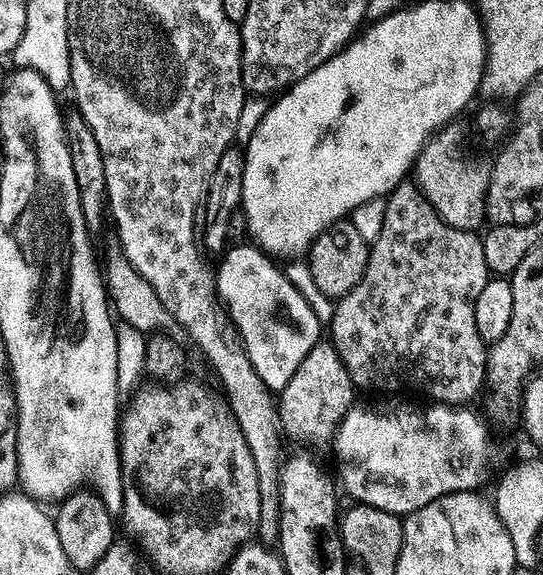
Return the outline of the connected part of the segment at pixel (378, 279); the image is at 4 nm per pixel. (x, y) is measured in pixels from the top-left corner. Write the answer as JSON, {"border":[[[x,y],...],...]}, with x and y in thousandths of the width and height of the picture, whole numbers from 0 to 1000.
{"border":[[[742,313],[727,329],[718,330],[709,344],[709,374],[705,376],[705,398],[698,410],[683,424],[680,437],[680,457],[661,487],[657,499],[637,511],[619,527],[610,555],[613,567],[613,588],[610,598],[621,609],[628,631],[635,637],[643,657],[652,673],[665,678],[762,678],[768,685],[785,685],[799,701],[818,703],[827,708],[847,708],[864,703],[864,697],[888,683],[895,670],[893,647],[897,642],[897,597],[886,588],[886,579],[875,560],[875,522],[882,522],[882,508],[890,508],[893,496],[901,492],[902,473],[897,466],[897,445],[890,445],[890,419],[873,402],[847,400],[812,379],[790,343],[775,330],[773,322],[761,313]]]}

